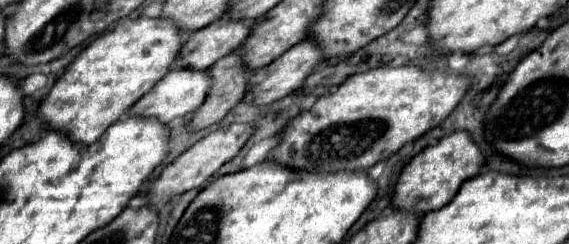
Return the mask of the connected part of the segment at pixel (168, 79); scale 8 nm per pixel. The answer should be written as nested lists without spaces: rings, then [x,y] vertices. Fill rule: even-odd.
[[[178,67],[172,69],[164,79],[160,79],[160,83],[156,83],[156,87],[152,87],[130,111],[132,115],[142,115],[142,117],[156,117],[164,123],[170,123],[172,119],[192,113],[196,111],[204,99],[208,97],[208,91],[212,87],[212,75],[208,75],[208,69],[188,69],[188,67]]]

